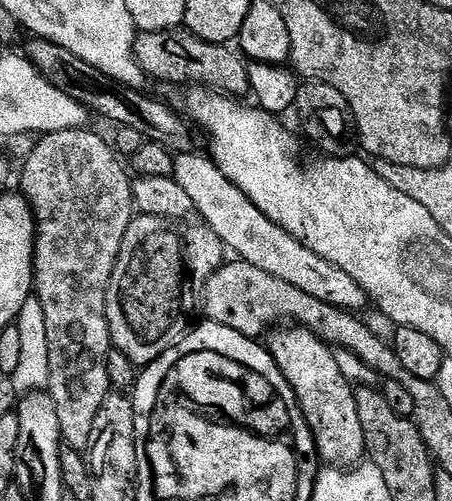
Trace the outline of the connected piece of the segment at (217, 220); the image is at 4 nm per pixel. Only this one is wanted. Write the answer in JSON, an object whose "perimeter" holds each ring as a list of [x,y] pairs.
{"perimeter":[[[195,151],[179,153],[175,160],[174,179],[186,191],[209,231],[214,232],[229,251],[234,250],[239,259],[266,270],[266,274],[274,274],[274,278],[282,278],[282,282],[290,282],[290,286],[298,286],[298,290],[334,308],[360,310],[356,308],[369,303],[368,295],[354,278],[350,278],[350,274],[338,270],[338,266],[326,262],[326,258],[318,258],[314,250],[302,246],[290,233],[282,230],[282,226],[270,222],[254,202],[218,170],[211,157]]]}

